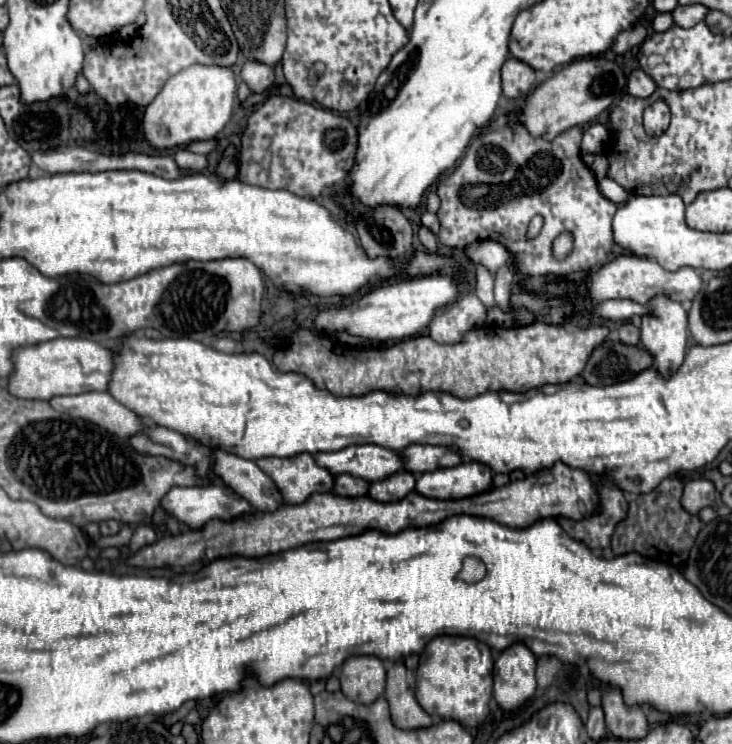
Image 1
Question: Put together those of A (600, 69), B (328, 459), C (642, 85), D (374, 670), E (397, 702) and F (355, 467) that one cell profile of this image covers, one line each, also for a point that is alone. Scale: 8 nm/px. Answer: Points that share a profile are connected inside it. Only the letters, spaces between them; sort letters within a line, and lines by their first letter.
A
B F
C
D
E

